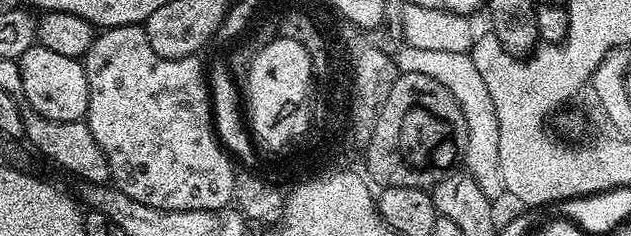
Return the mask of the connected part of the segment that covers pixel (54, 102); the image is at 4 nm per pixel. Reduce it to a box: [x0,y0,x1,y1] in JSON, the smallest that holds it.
[18,43,90,121]

